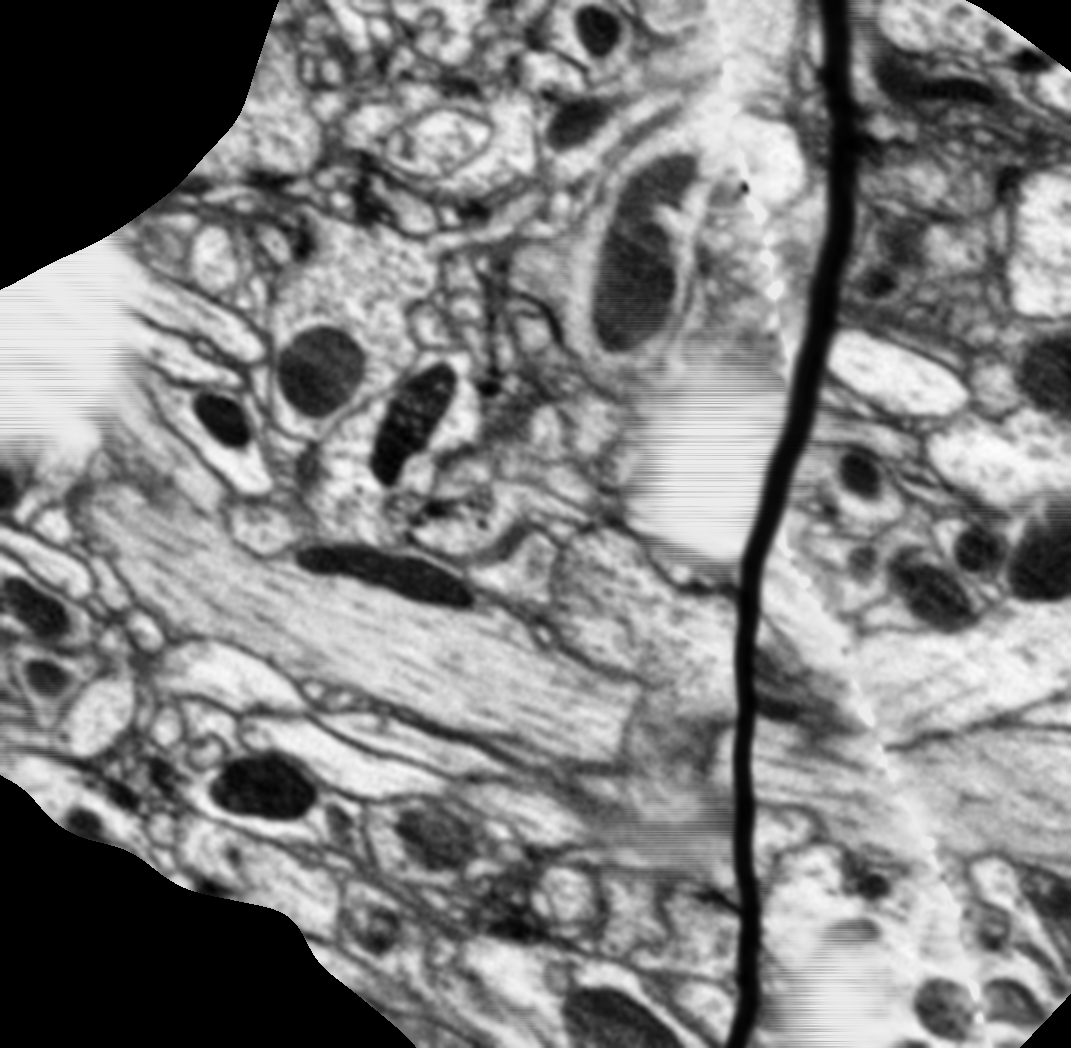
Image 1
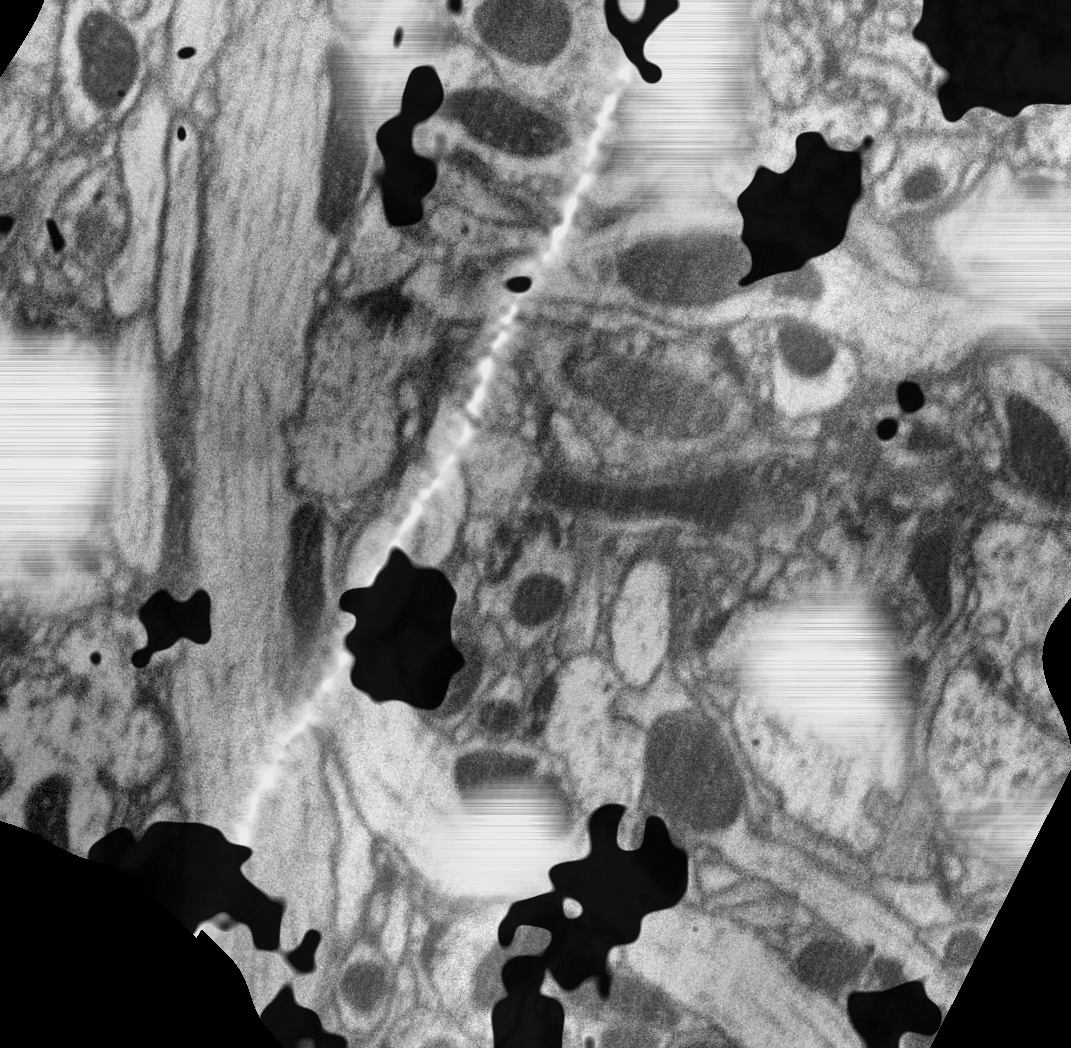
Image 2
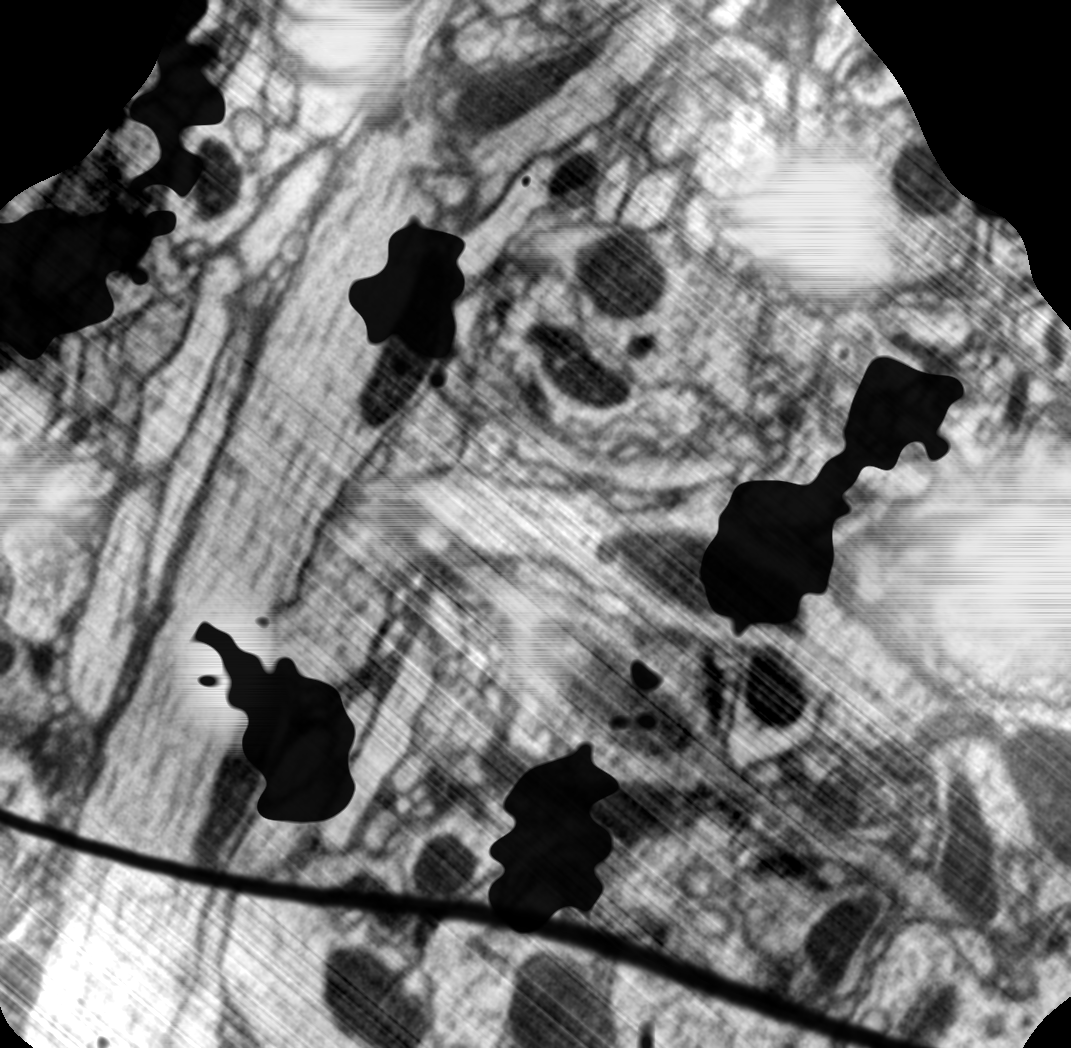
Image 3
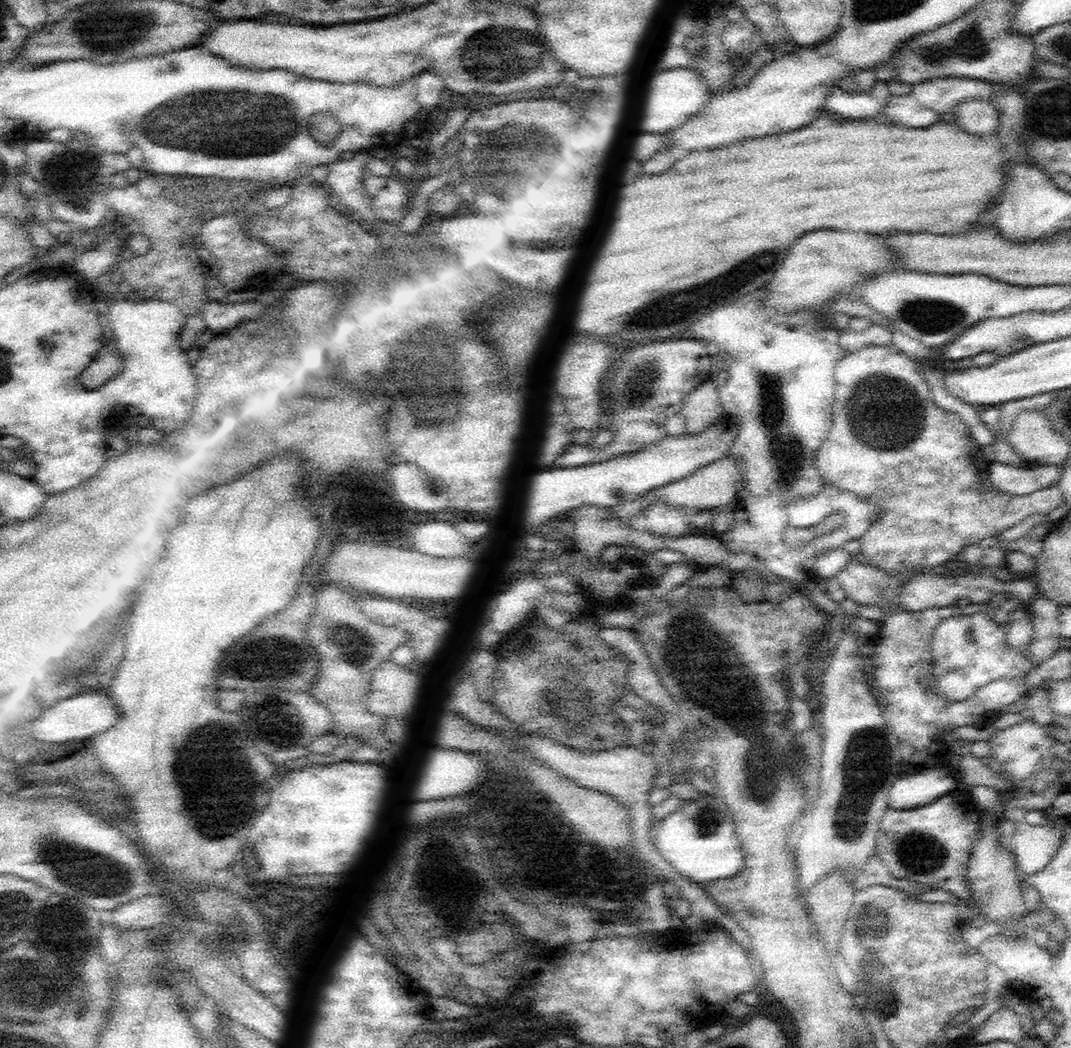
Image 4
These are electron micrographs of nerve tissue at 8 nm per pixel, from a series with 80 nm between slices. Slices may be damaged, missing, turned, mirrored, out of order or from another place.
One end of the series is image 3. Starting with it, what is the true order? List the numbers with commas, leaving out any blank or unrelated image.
3, 2, 1, 4

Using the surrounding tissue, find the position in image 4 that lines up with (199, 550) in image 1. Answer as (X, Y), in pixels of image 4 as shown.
(856, 197)

